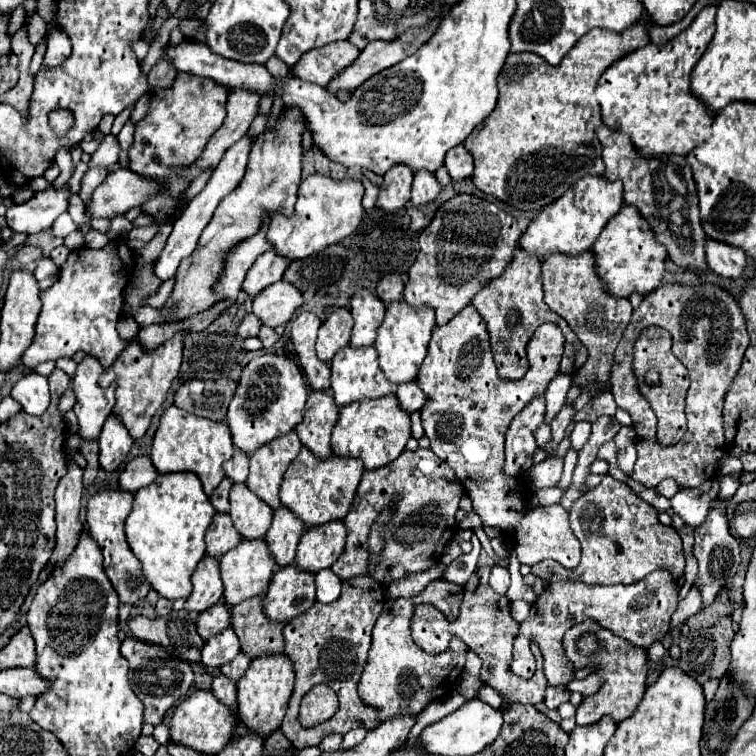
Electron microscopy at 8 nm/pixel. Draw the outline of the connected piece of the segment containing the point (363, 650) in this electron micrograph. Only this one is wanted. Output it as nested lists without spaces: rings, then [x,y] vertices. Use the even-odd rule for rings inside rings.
[[[363,574],[363,576],[371,578],[373,584],[363,582],[363,586],[373,586],[371,590],[351,586],[353,578],[343,580],[343,592],[339,596],[339,600],[335,600],[331,604],[315,602],[305,614],[293,618],[293,622],[289,622],[283,628],[285,654],[293,660],[293,670],[295,670],[295,688],[293,688],[281,730],[291,740],[291,744],[297,746],[299,750],[307,748],[307,746],[317,746],[321,742],[321,738],[331,732],[345,734],[353,728],[371,730],[379,724],[379,710],[373,706],[365,706],[365,702],[361,702],[361,698],[357,694],[357,684],[359,684],[363,666],[367,664],[367,652],[371,646],[371,630],[375,626],[377,616],[383,610],[385,594],[383,594],[383,586],[371,574]],[[369,592],[381,592],[381,594],[373,596]],[[319,682],[329,684],[335,690],[335,694],[339,696],[337,714],[333,714],[333,718],[329,718],[313,728],[303,728],[299,724],[301,698]]]

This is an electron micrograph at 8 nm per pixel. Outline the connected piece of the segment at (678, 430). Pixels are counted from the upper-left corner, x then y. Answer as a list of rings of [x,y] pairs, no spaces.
[[[651,326],[647,330],[643,330],[641,338],[637,340],[637,346],[635,346],[635,366],[633,366],[633,372],[635,376],[639,378],[639,382],[645,378],[645,370],[651,370],[655,368],[659,374],[661,374],[661,380],[649,388],[643,388],[641,392],[645,394],[645,398],[649,398],[651,406],[653,406],[653,412],[657,414],[659,418],[659,424],[657,424],[657,440],[663,444],[663,446],[669,446],[669,444],[675,444],[683,438],[685,430],[687,430],[687,420],[685,420],[685,392],[689,388],[689,374],[685,370],[685,366],[673,356],[671,352],[671,336],[667,330],[663,328],[657,328],[657,326]]]

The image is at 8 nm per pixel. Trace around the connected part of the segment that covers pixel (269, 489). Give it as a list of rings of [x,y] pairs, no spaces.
[[[291,430],[277,438],[277,442],[269,442],[269,446],[261,446],[257,454],[251,454],[251,472],[247,478],[247,486],[265,500],[271,508],[279,508],[279,486],[283,474],[291,460],[299,454],[301,440],[297,432]]]

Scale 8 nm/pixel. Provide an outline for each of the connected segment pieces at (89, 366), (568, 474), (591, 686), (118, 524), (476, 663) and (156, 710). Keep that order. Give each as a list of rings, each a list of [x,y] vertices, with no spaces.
[[[87,354],[79,362],[71,382],[71,388],[77,398],[73,412],[77,414],[77,420],[79,420],[79,436],[83,438],[97,438],[105,418],[111,414],[115,406],[117,384],[113,382],[107,388],[99,386],[101,374],[103,374],[103,366],[99,358]]]
[[[570,448],[564,457],[563,475],[558,484],[559,488],[567,489],[570,486],[577,457],[578,453]]]
[[[591,674],[591,676],[583,678],[583,680],[573,680],[569,682],[569,684],[567,684],[567,690],[571,690],[571,692],[579,692],[579,694],[587,696],[587,694],[597,692],[599,686],[601,686],[601,678],[595,676],[595,674]]]
[[[101,490],[101,492],[93,494],[87,502],[87,530],[99,542],[99,546],[103,550],[105,574],[111,580],[111,584],[123,604],[135,604],[137,600],[145,598],[147,592],[151,590],[151,584],[141,574],[141,562],[129,550],[129,544],[125,538],[125,518],[129,516],[133,498],[135,498],[135,494],[127,492],[127,490]]]
[[[469,652],[469,654],[467,654],[465,672],[471,674],[471,676],[479,676],[479,670],[481,670],[481,658],[479,658],[475,652]]]
[[[125,638],[121,644],[121,654],[129,660],[129,684],[137,698],[145,704],[143,722],[151,722],[153,726],[161,724],[165,712],[189,694],[195,680],[191,664],[175,660],[163,646],[139,642],[137,638]]]

